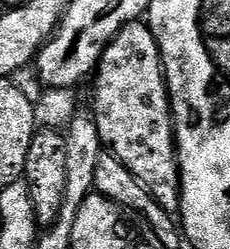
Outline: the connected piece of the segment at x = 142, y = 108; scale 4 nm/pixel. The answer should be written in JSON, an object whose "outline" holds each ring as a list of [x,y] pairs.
{"outline":[[[135,21],[124,25],[120,33],[104,49],[98,69],[92,76],[94,108],[92,114],[96,129],[102,138],[103,148],[115,155],[150,191],[160,209],[174,213],[182,205],[182,172],[178,170],[178,148],[174,137],[174,113],[170,109],[170,90],[166,87],[166,68],[162,65],[162,50],[154,32],[145,22]]]}

